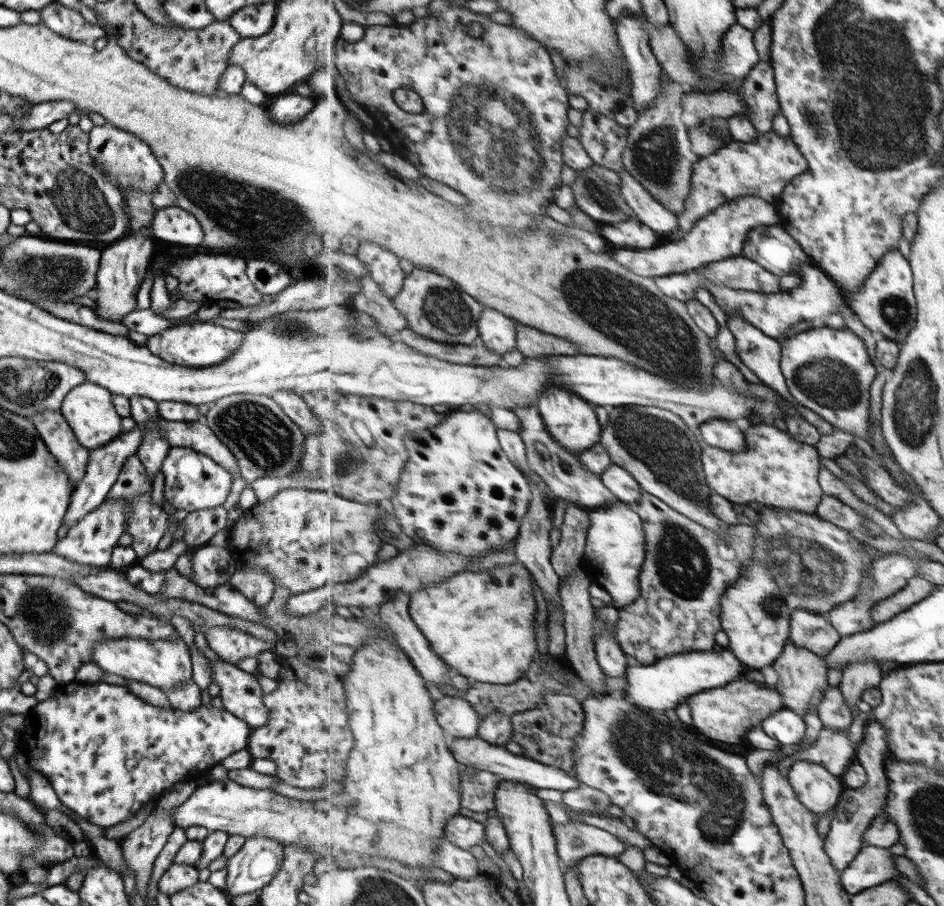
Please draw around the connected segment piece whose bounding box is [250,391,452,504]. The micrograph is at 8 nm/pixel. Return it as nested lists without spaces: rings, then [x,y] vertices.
[[[337,391],[304,392],[300,397],[307,409],[319,420],[320,430],[316,434],[304,434],[304,457],[300,460],[300,466],[296,472],[283,477],[263,476],[251,482],[250,487],[256,496],[257,503],[265,502],[278,490],[284,488],[336,492],[342,497],[363,504],[388,503],[399,490],[402,472],[410,459],[408,448],[405,446],[405,437],[411,433],[436,427],[452,411],[437,413],[431,406],[408,400],[396,401],[355,394],[347,395]]]

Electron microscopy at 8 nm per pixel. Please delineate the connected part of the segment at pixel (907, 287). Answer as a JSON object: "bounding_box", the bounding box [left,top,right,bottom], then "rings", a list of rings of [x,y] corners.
{"bounding_box":[848,249,918,346],"rings":[[[889,249],[865,280],[860,291],[850,298],[848,306],[873,335],[894,340],[902,346],[906,343],[909,333],[916,327],[918,319],[914,283],[915,276],[910,259],[905,258],[898,249]]]}

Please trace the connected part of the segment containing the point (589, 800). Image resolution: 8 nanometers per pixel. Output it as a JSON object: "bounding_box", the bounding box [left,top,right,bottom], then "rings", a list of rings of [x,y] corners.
{"bounding_box":[564,784,612,816],"rings":[[[583,784],[564,793],[564,804],[580,814],[606,816],[604,810],[611,806],[612,800],[606,792]]]}

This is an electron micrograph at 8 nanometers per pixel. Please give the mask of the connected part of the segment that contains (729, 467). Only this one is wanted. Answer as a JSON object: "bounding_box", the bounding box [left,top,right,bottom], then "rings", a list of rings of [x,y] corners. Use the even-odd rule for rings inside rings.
{"bounding_box":[702,422,823,512],"rings":[[[762,422],[744,431],[748,448],[733,452],[721,448],[705,447],[702,460],[708,485],[715,493],[733,503],[760,502],[769,507],[817,512],[823,500],[823,488],[819,486],[821,459],[815,445],[793,440],[772,424]]]}

